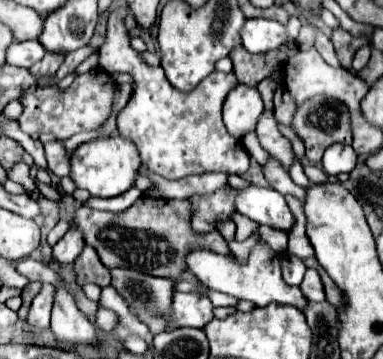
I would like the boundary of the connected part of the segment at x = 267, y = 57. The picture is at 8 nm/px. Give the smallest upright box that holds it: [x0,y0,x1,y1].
[230,46,284,86]

